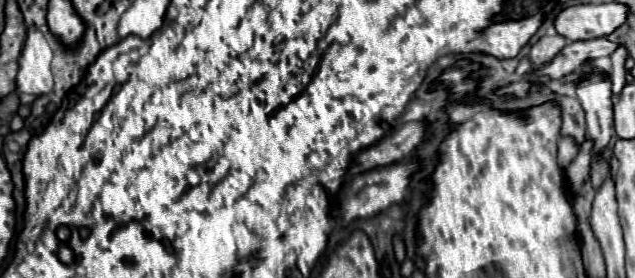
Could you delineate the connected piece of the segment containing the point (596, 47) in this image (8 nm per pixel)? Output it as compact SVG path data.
M595 38L589 42L567 44L565 50L561 50L561 54L557 54L557 58L553 58L553 62L549 66L543 66L535 74L541 74L541 76L547 74L549 78L561 78L561 76L581 68L583 62L587 62L587 60L611 56L617 46L619 46L617 42L609 42L607 38Z

